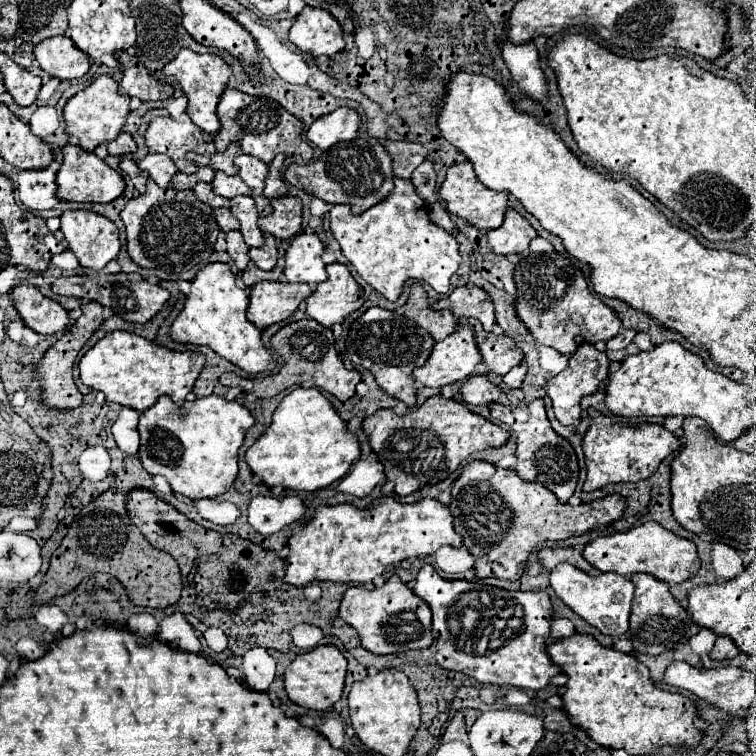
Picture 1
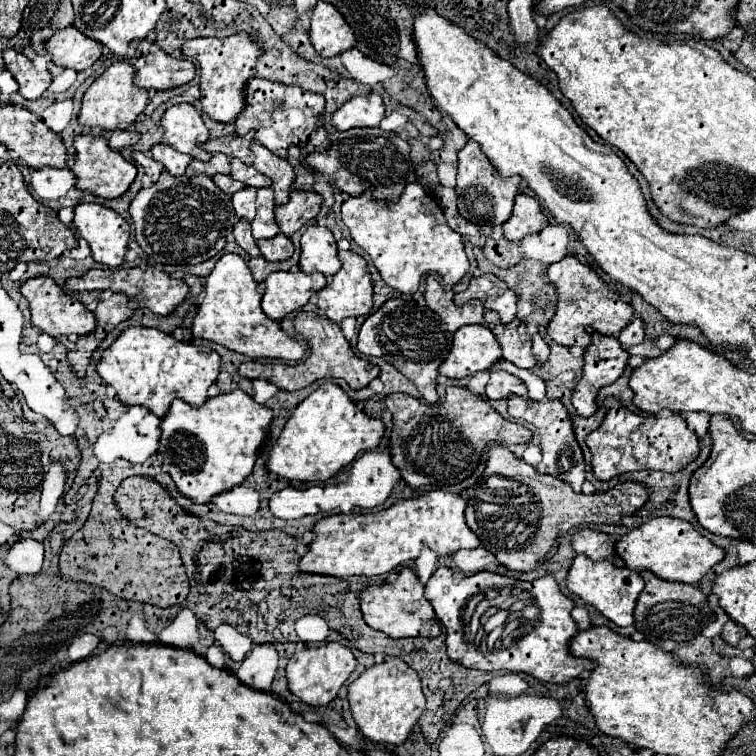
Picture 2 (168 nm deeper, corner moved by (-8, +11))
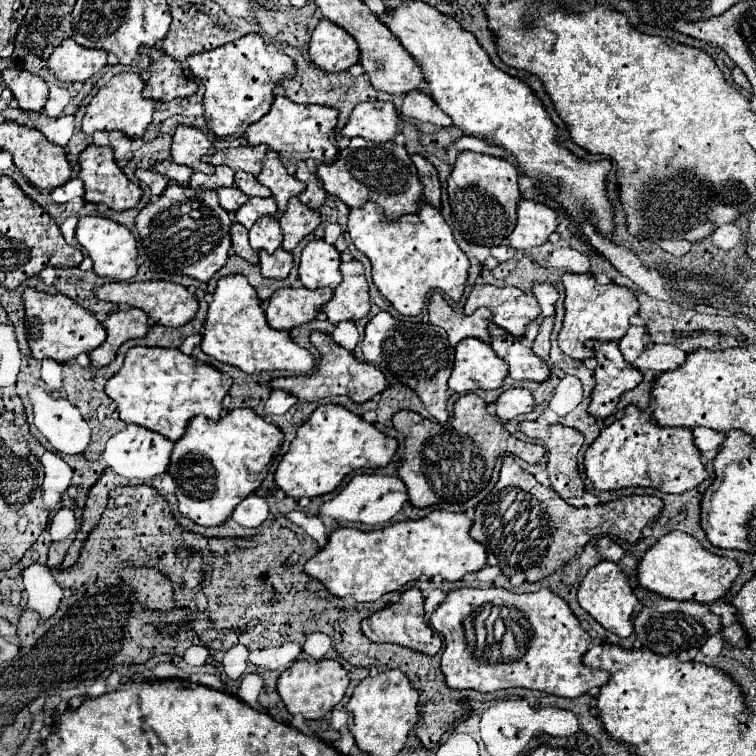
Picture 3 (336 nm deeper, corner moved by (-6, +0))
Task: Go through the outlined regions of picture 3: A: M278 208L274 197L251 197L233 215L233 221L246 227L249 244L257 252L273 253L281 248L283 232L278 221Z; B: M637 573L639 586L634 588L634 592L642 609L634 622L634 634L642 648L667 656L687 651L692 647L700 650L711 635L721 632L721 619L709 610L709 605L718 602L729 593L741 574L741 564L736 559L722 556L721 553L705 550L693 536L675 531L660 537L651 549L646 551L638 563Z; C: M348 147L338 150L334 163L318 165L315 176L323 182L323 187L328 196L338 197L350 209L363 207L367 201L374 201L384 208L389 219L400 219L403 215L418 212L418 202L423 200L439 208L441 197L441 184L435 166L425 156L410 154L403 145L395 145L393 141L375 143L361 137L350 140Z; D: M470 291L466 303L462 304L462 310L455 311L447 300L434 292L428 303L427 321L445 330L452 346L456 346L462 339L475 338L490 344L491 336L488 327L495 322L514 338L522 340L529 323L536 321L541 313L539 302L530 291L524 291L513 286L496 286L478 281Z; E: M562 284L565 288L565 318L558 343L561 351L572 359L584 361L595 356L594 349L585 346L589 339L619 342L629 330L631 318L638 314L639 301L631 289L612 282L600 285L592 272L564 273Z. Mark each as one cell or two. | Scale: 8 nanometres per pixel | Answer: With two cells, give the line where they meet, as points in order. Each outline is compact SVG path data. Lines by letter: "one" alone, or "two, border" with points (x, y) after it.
A: two, border (277, 218), (272, 215), (261, 216), (248, 230)
B: two, border (639, 586), (643, 586), (665, 597), (676, 600), (693, 600), (708, 605)
C: two, border (410, 154), (410, 159), (423, 188), (422, 200)
D: two, border (462, 309), (466, 314), (470, 314), (475, 309), (485, 306), (492, 314), (492, 321)
E: one

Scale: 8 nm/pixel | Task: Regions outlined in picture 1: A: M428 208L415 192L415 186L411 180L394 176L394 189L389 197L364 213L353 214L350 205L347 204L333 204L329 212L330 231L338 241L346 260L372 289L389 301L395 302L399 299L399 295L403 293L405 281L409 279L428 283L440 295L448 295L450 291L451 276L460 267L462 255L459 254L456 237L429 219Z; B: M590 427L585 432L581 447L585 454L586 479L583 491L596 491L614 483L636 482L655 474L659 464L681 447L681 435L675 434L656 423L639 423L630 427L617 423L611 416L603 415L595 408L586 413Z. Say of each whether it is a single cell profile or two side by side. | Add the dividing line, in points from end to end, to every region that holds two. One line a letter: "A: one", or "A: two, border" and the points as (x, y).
A: one
B: one

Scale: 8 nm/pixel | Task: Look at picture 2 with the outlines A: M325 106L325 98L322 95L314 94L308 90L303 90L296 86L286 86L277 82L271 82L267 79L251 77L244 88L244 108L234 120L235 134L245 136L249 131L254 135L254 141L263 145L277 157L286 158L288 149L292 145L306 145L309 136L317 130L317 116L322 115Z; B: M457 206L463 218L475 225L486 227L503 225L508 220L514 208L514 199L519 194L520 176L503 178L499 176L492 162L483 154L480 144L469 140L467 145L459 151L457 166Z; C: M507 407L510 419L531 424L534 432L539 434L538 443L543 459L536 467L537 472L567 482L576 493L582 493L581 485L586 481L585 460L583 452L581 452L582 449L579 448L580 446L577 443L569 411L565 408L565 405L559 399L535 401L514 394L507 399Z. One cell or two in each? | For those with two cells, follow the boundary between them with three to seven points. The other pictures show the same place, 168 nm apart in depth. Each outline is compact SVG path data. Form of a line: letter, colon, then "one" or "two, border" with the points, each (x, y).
A: one
B: one
C: one

